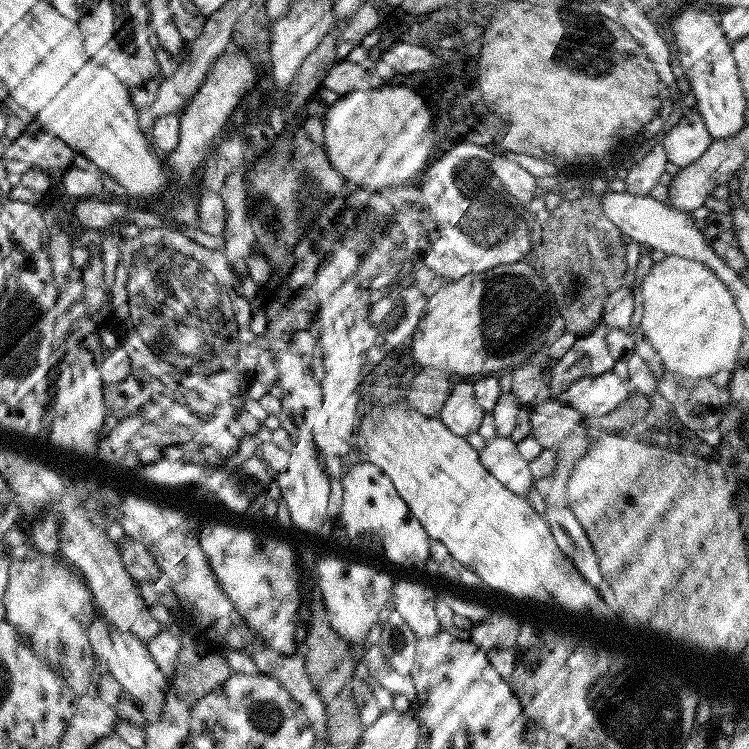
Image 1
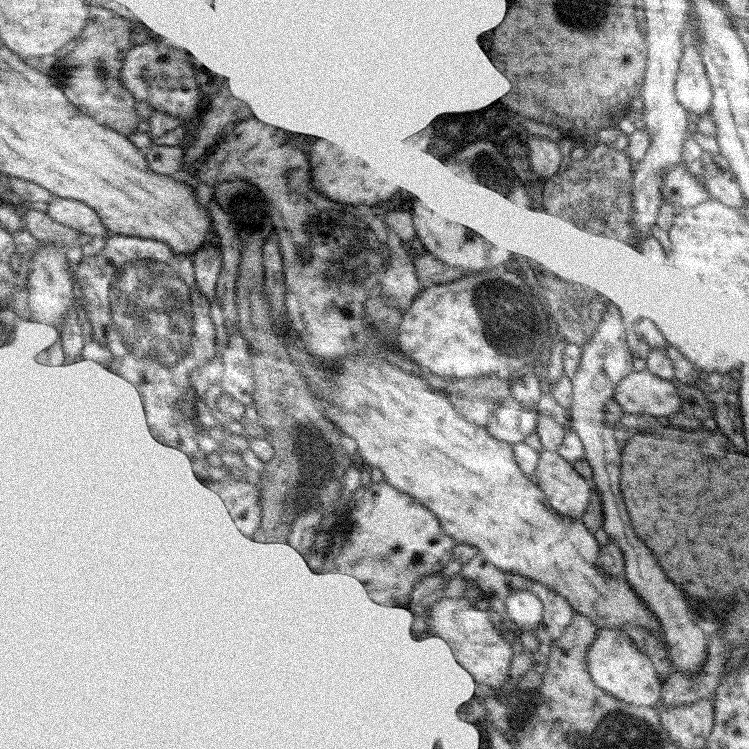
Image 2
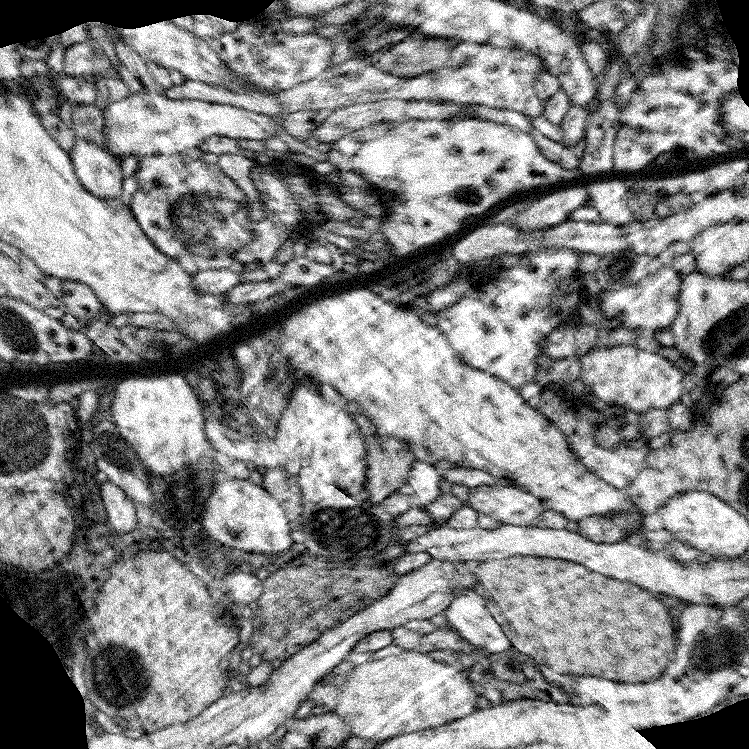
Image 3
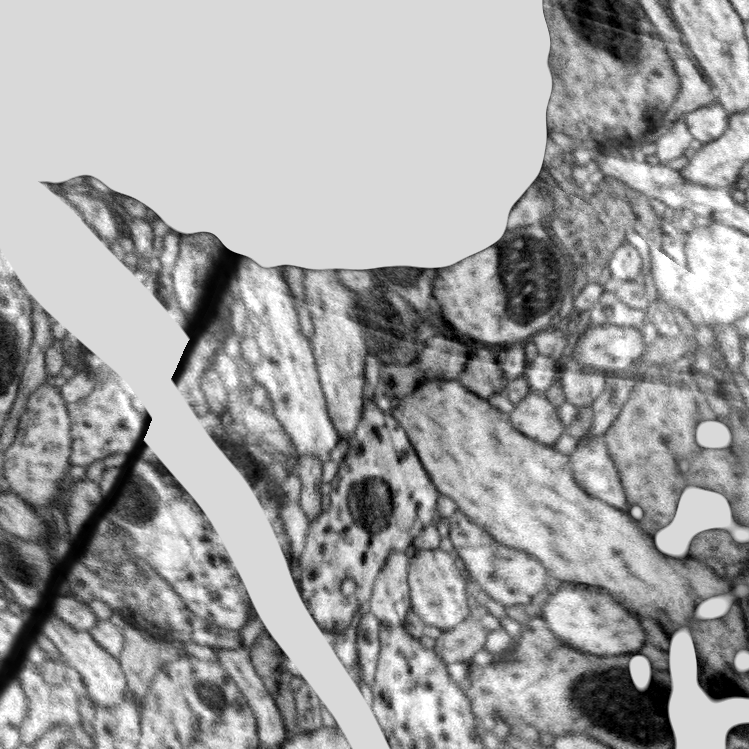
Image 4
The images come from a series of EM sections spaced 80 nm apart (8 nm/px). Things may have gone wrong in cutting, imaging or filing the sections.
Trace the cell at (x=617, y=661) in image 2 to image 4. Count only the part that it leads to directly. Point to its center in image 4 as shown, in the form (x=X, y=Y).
(x=584, y=617)

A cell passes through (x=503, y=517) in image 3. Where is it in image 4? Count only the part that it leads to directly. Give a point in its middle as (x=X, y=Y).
(x=531, y=416)

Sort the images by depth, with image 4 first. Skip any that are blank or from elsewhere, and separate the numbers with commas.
4, 1, 2, 3

